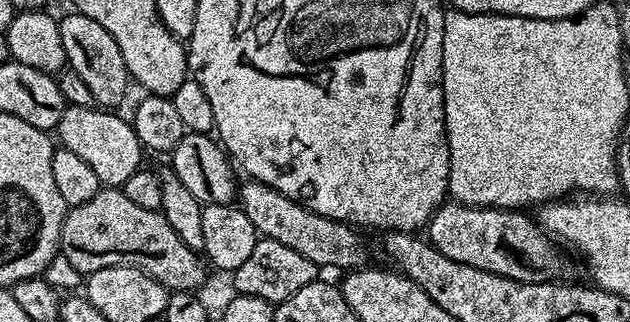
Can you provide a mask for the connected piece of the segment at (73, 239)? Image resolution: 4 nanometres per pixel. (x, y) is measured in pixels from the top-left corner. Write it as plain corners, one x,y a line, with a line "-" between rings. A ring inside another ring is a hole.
104,197
96,201
90,199
81,205
71,206
65,212
62,223
62,235
60,236
59,252
62,257
68,260
68,265
72,269
77,269
81,275
87,275
94,271
102,271
102,267
134,267
141,269
146,275
158,279
164,288
169,291
192,291
199,290
206,278
206,261
197,250
186,247
182,239
178,239
178,234
174,232
174,227
159,211
146,211
146,207
137,209
125,207
123,204
112,206

